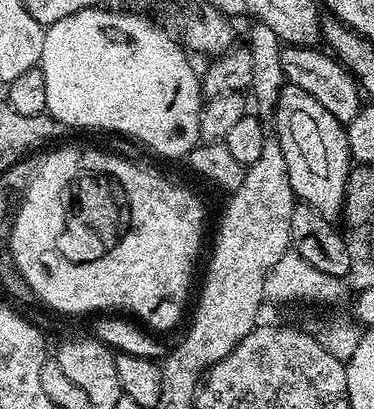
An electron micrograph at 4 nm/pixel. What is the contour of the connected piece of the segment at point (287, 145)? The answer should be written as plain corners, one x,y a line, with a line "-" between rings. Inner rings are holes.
290,84
284,85
280,92
273,124
273,137
280,142
282,155
285,156
286,167
289,170
289,182
292,184
292,192
296,199
321,212
321,216
332,220
338,219
343,212
345,184
353,165
346,125
339,122
337,116
333,116
333,112
325,112
325,108
321,108
321,104
317,104
317,100
309,96
309,92
301,92
301,88

